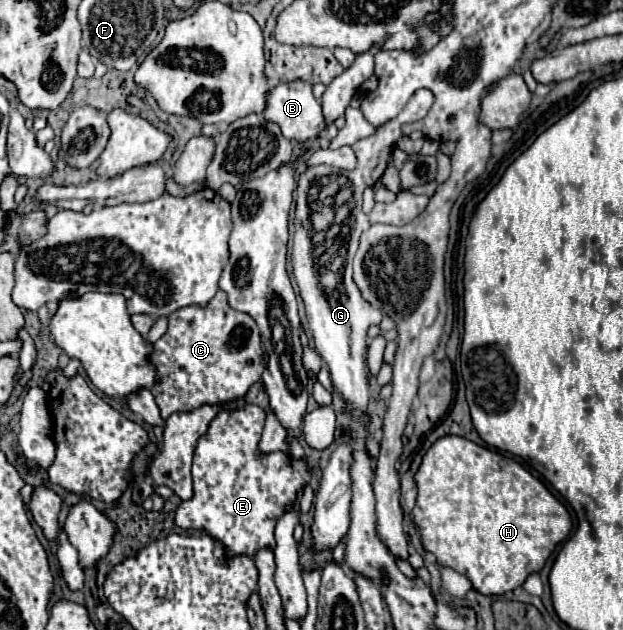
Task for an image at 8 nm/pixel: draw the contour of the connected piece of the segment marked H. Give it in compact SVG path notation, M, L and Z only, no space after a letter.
M439 437L423 455L415 473L417 507L413 521L419 527L425 551L433 553L437 563L465 575L473 589L483 595L505 595L525 583L531 573L541 571L553 549L567 539L571 517L561 501L517 461L481 447L465 437Z

